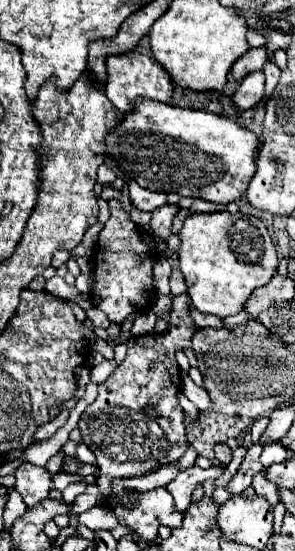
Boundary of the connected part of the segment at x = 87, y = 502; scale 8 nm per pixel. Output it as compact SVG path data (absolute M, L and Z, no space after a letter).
M87 491L78 495L72 504L74 507L72 507L72 510L69 513L70 525L76 529L78 526L77 514L88 511L98 503L99 502L96 502L95 497L93 497Z

